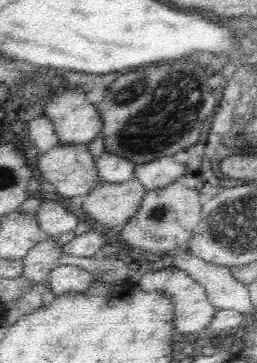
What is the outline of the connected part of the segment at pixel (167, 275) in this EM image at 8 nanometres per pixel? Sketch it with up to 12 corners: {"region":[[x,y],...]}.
{"region":[[176,267],[136,277],[144,291],[172,296],[176,330],[207,328],[216,314],[204,287]]}

